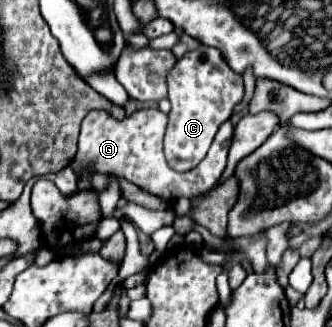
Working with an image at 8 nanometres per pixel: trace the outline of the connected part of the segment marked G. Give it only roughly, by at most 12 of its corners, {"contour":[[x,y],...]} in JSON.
{"contour":[[88,112],[70,168],[126,178],[160,200],[194,200],[220,178],[224,122],[188,172],[164,160],[168,116]]}

